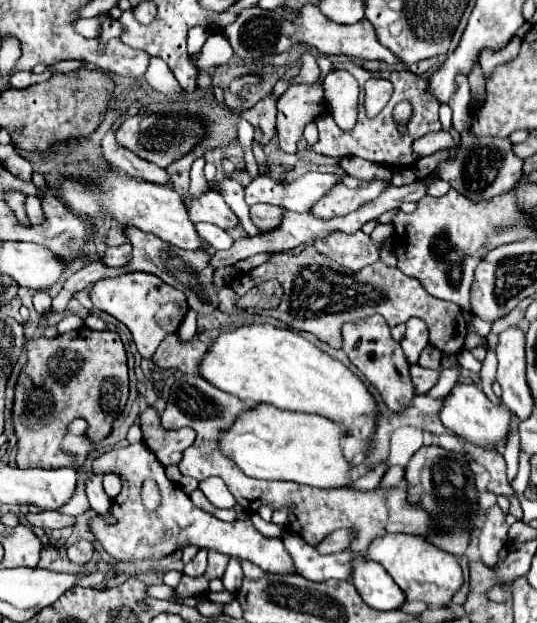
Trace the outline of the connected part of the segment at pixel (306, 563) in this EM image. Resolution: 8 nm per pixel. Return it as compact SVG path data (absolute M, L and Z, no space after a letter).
M283 534L285 548L289 548L289 554L293 556L293 562L297 564L297 570L303 578L313 582L325 582L325 580L351 580L351 562L353 552L343 550L337 554L319 554L315 548L309 548L297 534Z

